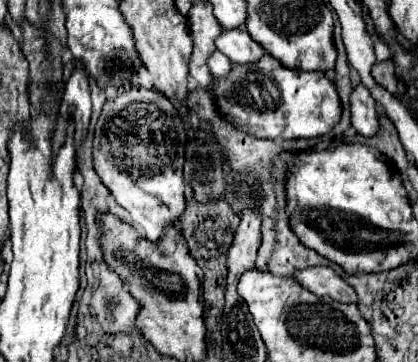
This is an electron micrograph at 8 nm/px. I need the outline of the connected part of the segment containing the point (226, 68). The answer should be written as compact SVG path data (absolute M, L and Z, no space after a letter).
M213 52L209 58L209 70L215 78L227 78L231 72L233 64L231 60L227 60L227 56L223 56L221 52Z

